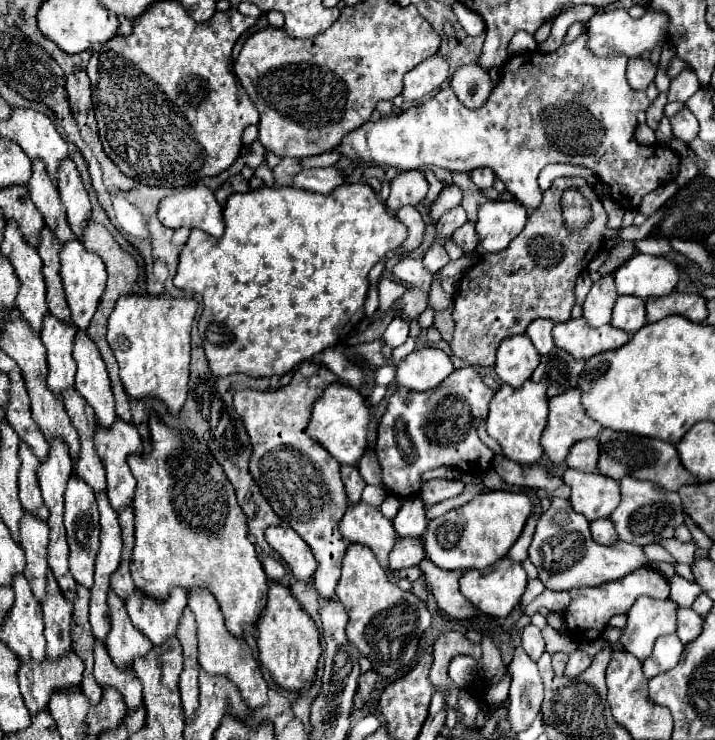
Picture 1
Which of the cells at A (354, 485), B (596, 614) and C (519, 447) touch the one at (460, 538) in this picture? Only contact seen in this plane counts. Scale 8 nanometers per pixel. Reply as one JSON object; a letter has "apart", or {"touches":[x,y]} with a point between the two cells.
{"A":"apart","B":"apart","C":"apart"}

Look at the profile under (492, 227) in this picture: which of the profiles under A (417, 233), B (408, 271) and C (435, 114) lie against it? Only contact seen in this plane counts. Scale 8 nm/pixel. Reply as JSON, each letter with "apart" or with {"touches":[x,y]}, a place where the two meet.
{"A":"apart","B":"apart","C":{"touches":[522,204]}}

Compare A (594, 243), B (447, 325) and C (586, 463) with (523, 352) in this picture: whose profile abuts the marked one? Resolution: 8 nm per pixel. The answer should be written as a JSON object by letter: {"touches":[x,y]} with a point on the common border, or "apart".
{"A":{"touches":[501,342]},"B":"apart","C":"apart"}

